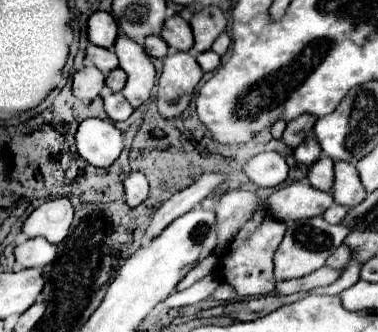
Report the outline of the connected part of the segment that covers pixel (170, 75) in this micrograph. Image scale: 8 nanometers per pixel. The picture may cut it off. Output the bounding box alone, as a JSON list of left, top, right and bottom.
[157,52,203,116]

